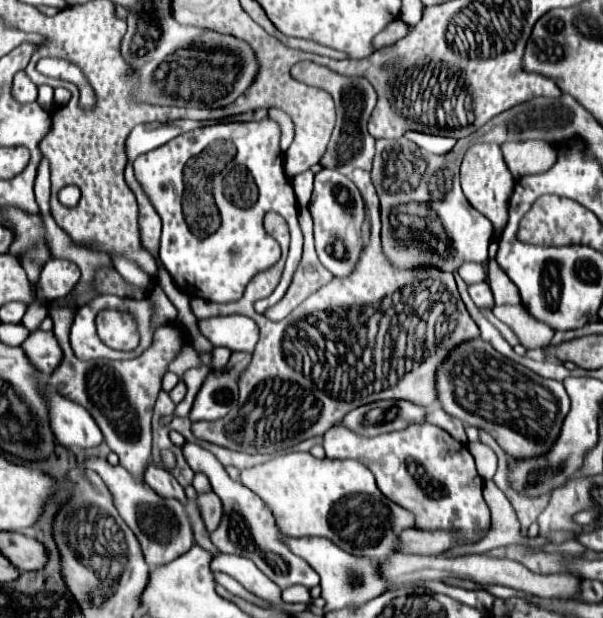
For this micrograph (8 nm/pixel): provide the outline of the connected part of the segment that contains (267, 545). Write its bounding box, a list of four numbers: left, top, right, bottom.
[183,444,319,588]

